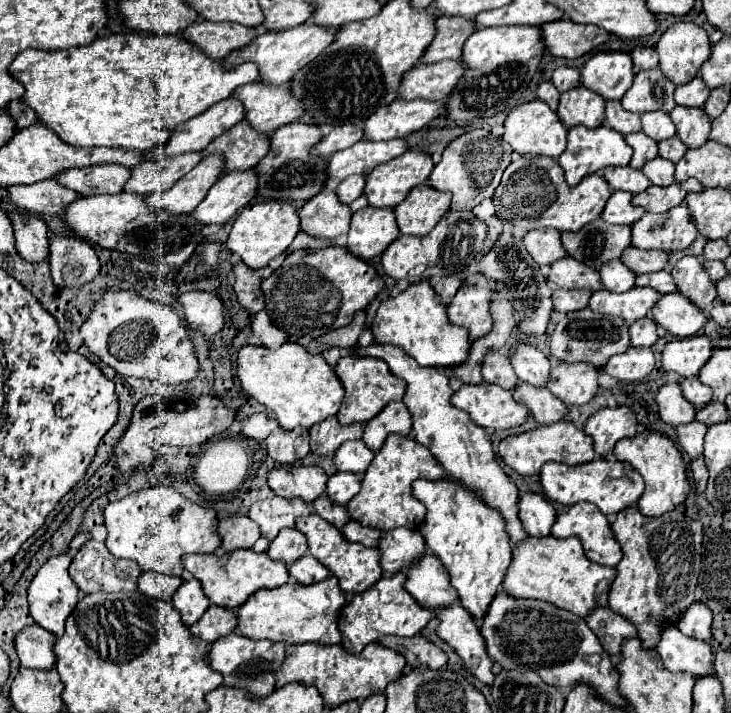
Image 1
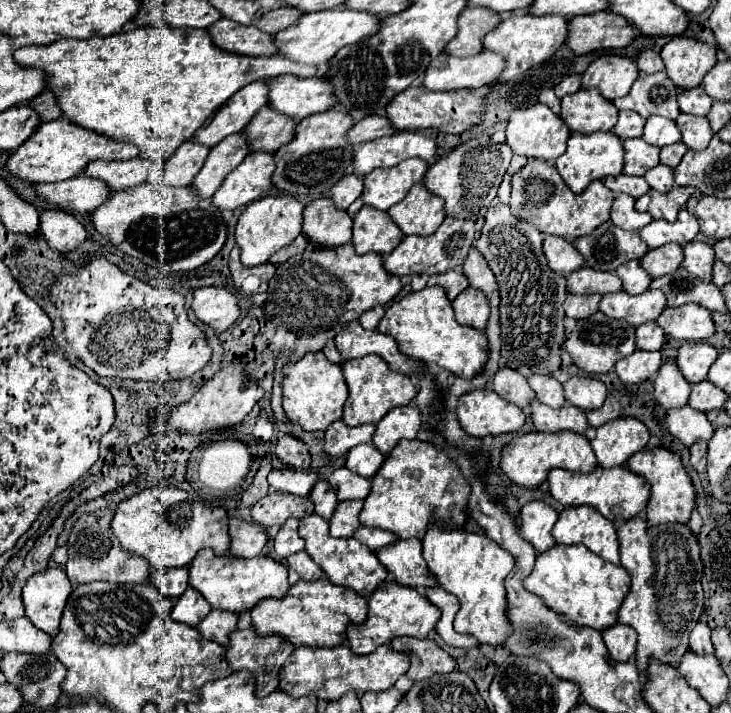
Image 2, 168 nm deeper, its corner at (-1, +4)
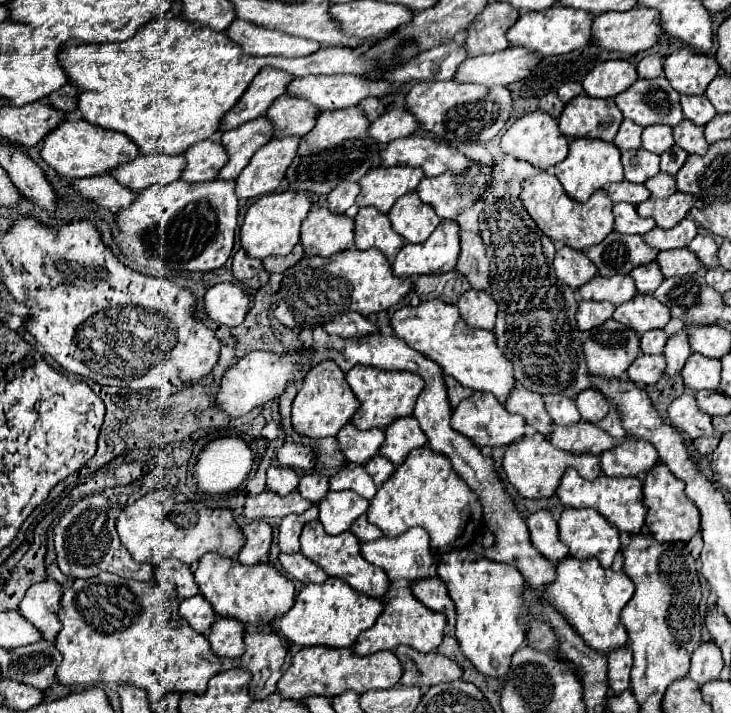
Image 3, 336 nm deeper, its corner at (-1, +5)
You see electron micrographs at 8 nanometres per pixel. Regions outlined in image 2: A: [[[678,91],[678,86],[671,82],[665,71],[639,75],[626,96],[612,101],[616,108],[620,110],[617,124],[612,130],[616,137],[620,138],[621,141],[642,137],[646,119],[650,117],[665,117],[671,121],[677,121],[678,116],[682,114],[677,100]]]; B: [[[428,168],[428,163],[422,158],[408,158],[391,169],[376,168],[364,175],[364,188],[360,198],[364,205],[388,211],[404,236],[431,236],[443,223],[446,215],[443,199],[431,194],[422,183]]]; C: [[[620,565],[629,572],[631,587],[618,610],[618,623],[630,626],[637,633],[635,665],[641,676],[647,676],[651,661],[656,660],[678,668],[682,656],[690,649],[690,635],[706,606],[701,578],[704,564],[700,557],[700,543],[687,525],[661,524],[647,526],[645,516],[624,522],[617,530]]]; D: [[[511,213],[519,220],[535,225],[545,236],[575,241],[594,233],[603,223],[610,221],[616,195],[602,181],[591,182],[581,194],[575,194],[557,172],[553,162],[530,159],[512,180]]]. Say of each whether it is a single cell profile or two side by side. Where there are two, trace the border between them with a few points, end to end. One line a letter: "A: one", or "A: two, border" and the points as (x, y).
A: two, border (620, 111), (635, 111), (646, 118)
B: two, border (421, 183), (415, 183), (388, 211)
C: one
D: one

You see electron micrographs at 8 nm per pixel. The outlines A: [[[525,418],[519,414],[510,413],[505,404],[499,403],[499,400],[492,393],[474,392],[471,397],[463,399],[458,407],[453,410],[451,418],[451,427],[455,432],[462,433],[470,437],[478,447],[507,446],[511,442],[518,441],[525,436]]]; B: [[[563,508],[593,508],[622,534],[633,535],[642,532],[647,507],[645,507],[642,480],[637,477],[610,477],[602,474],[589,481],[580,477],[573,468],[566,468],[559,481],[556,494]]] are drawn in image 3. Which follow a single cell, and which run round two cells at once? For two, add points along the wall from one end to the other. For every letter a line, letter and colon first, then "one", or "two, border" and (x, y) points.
A: one
B: one

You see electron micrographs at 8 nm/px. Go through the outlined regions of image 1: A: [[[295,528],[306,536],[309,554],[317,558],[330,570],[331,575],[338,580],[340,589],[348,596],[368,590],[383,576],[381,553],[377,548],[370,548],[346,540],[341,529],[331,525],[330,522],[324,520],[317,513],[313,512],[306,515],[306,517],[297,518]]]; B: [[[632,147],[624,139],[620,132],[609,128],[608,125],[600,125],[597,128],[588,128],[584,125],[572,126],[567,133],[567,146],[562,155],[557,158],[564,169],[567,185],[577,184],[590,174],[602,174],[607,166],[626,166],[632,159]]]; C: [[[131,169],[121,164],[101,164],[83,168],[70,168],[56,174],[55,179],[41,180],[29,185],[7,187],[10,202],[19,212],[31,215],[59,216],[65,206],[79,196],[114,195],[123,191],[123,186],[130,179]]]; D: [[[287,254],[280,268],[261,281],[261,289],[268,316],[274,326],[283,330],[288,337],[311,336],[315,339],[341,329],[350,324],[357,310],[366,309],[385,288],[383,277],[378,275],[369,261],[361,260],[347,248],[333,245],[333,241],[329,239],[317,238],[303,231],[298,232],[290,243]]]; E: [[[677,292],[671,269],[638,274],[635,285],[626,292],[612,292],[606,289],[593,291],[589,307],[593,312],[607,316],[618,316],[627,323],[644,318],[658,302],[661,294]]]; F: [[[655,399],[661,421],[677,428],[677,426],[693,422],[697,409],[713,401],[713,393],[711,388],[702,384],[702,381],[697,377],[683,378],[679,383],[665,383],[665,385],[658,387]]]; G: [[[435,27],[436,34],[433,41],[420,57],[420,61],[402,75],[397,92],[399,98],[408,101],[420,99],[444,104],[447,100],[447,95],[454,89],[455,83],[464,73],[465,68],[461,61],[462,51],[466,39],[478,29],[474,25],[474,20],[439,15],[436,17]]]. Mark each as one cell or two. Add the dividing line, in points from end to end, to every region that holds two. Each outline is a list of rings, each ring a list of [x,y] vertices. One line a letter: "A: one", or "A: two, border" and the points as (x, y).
A: one
B: one
C: two, border (55, 178), (60, 184), (72, 189), (79, 195)
D: two, border (332, 245), (310, 249), (301, 248), (287, 253)
E: two, border (634, 285), (653, 287), (660, 294)
F: two, border (679, 383), (682, 396), (697, 408)
G: two, border (460, 59), (446, 58), (430, 63), (420, 61)

